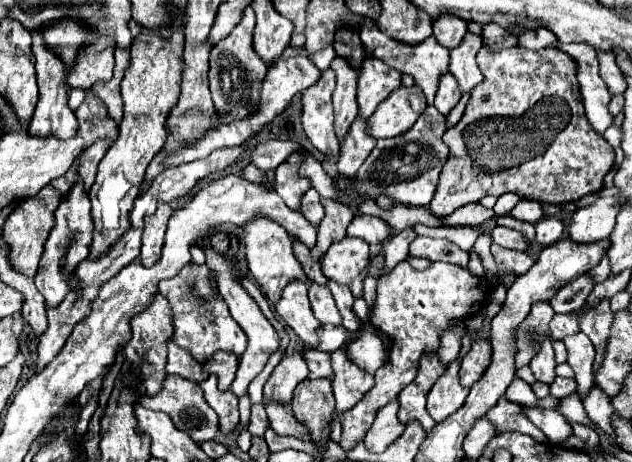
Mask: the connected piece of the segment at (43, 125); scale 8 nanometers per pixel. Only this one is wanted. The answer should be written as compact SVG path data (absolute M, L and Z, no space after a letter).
M33 36L33 54L35 54L35 70L37 70L37 84L39 84L39 102L29 124L29 134L35 138L57 138L67 140L73 138L77 132L77 118L67 106L67 86L65 86L65 66L59 62L55 54L51 54L41 40L41 36Z

